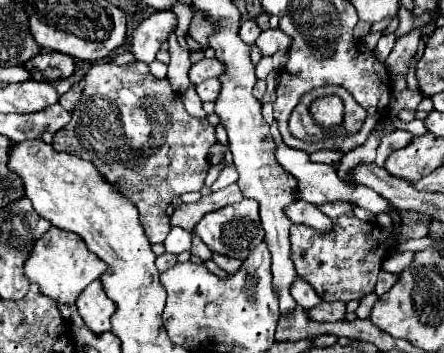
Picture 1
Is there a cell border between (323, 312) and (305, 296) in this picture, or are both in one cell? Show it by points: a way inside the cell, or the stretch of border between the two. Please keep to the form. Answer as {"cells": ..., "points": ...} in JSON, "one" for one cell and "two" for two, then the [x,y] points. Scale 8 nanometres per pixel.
{"cells":"two","points":[[305,309],[310,309],[311,307],[317,306],[318,304],[320,304],[320,302],[323,301]]}

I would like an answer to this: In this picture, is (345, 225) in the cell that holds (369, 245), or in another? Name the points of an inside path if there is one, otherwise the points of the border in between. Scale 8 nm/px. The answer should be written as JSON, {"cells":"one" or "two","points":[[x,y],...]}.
{"cells":"one","points":[[351,220]]}

